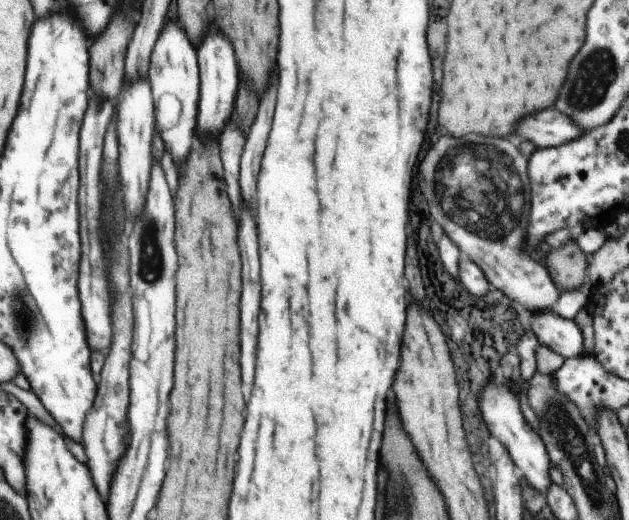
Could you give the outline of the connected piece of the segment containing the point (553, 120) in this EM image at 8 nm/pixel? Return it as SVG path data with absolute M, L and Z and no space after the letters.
M555 108L525 116L515 128L515 136L533 142L537 149L558 147L584 133L568 116Z

